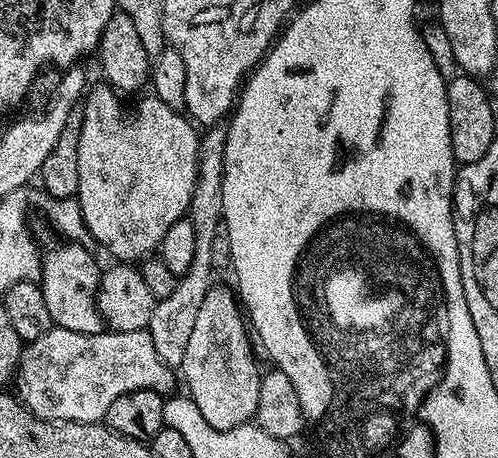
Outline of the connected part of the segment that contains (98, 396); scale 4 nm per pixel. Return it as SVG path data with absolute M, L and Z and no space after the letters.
M51 327L40 338L29 341L22 349L22 357L16 369L17 395L25 411L39 420L67 420L96 424L105 421L108 406L132 390L151 388L153 392L170 394L175 391L171 365L165 364L156 354L149 331L112 332L103 330L96 334L80 334L72 330Z

